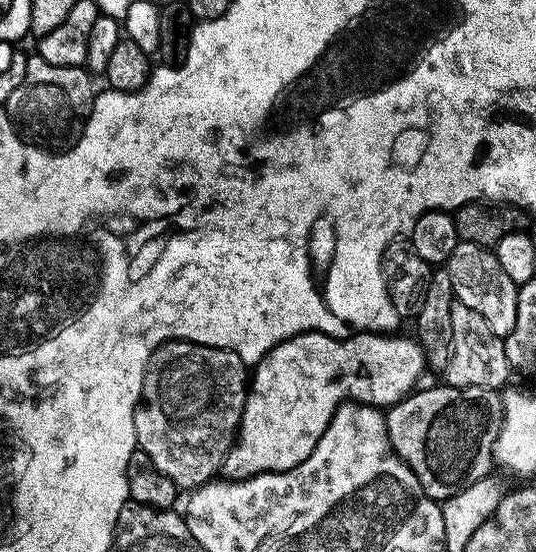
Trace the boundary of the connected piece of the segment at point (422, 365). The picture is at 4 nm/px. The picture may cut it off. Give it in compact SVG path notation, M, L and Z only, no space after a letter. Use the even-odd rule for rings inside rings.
M307 330L304 334L297 334L291 338L285 338L280 344L276 344L276 348L268 351L257 366L253 367L252 377L248 382L246 392L246 403L244 404L244 412L242 413L242 423L238 425L238 436L234 440L234 447L228 452L228 456L224 460L221 473L225 475L231 482L243 482L245 478L255 478L258 474L279 474L285 470L296 468L300 464L304 464L304 460L308 460L308 456L312 456L312 452L316 448L316 444L320 444L320 436L324 436L324 432L328 428L328 424L332 420L338 407L346 402L361 402L364 406L376 406L379 408L389 408L401 402L407 394L411 393L416 387L417 378L427 369L426 353L422 350L422 344L417 337L410 336L405 338L402 332L387 332L384 334L351 334L349 338L333 338L327 334L322 334L319 330Z

